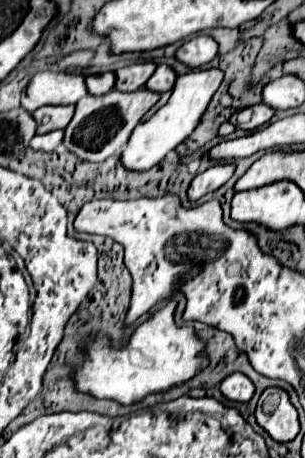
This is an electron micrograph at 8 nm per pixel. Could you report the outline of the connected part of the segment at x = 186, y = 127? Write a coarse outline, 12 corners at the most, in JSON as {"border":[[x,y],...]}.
{"border":[[221,70],[179,76],[131,132],[121,166],[157,166],[197,128]]}

